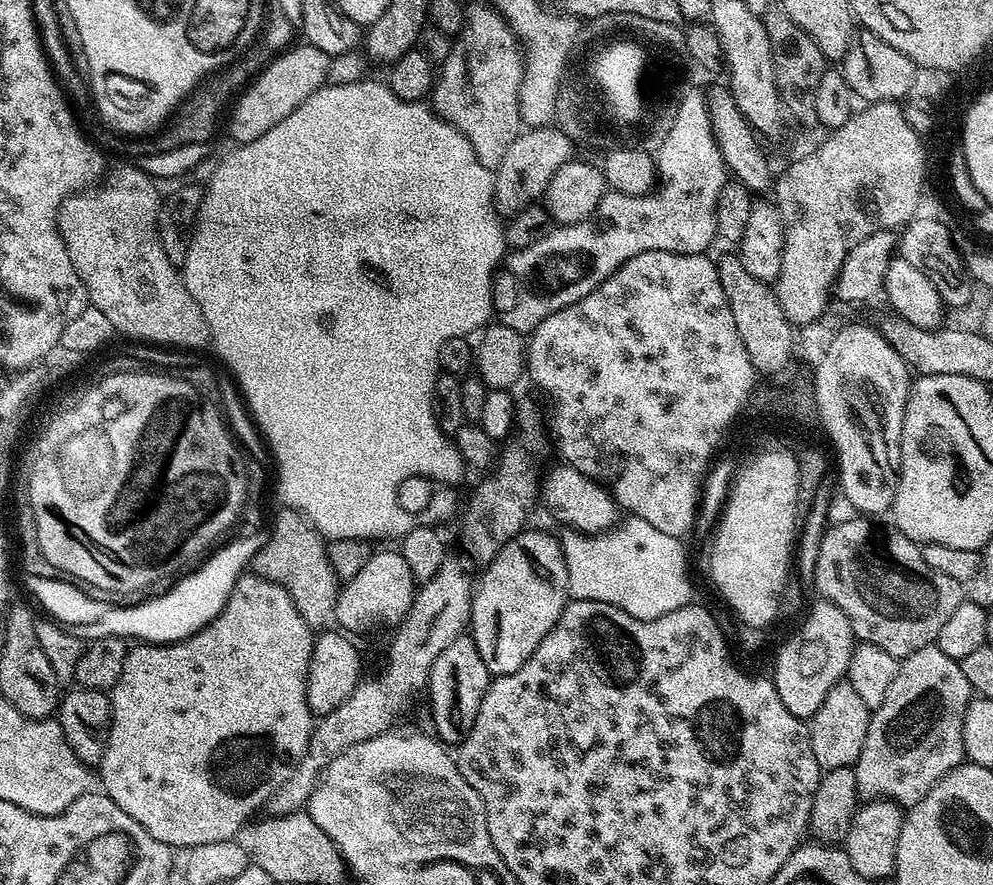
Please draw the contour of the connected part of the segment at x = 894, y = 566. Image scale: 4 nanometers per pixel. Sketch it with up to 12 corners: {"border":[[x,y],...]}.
{"border":[[827,529],[814,588],[859,643],[903,658],[965,599],[916,541]]}

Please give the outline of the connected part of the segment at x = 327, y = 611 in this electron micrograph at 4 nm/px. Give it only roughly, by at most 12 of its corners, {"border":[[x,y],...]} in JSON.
{"border":[[281,509],[251,571],[327,629],[342,581],[325,537]]}

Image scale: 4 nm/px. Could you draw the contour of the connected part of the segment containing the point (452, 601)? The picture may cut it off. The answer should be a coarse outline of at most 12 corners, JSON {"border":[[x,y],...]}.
{"border":[[449,555],[392,633],[388,664],[315,721],[266,805],[301,811],[342,750],[378,738],[465,635],[474,576]]}

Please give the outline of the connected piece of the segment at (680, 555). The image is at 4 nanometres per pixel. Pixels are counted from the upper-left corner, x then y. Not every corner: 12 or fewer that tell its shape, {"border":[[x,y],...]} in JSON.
{"border":[[559,533],[569,597],[643,620],[693,599],[681,537]]}

